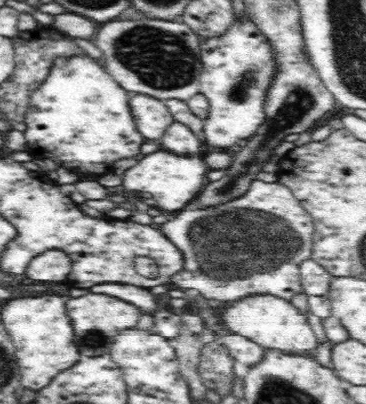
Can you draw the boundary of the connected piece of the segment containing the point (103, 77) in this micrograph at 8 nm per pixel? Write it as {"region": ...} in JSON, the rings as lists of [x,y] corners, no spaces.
{"region":[[[92,58],[68,59],[68,63],[60,63],[52,75],[40,84],[31,95],[27,107],[25,122],[28,124],[23,135],[28,141],[26,151],[32,157],[46,157],[60,161],[64,167],[76,173],[104,173],[114,161],[126,157],[138,157],[140,145],[145,142],[145,137],[137,130],[135,119],[129,106],[130,93],[122,89],[115,78],[105,69],[104,62]]]}

